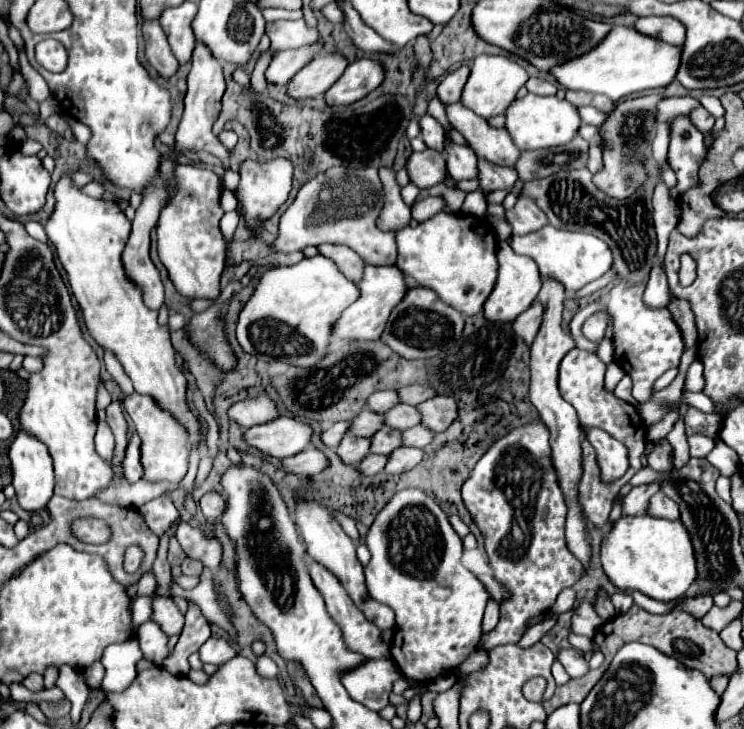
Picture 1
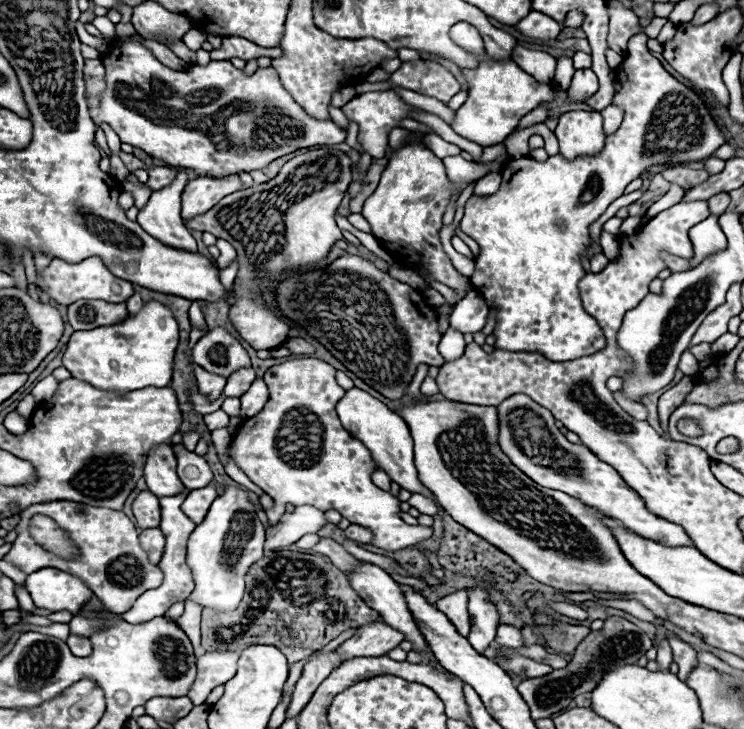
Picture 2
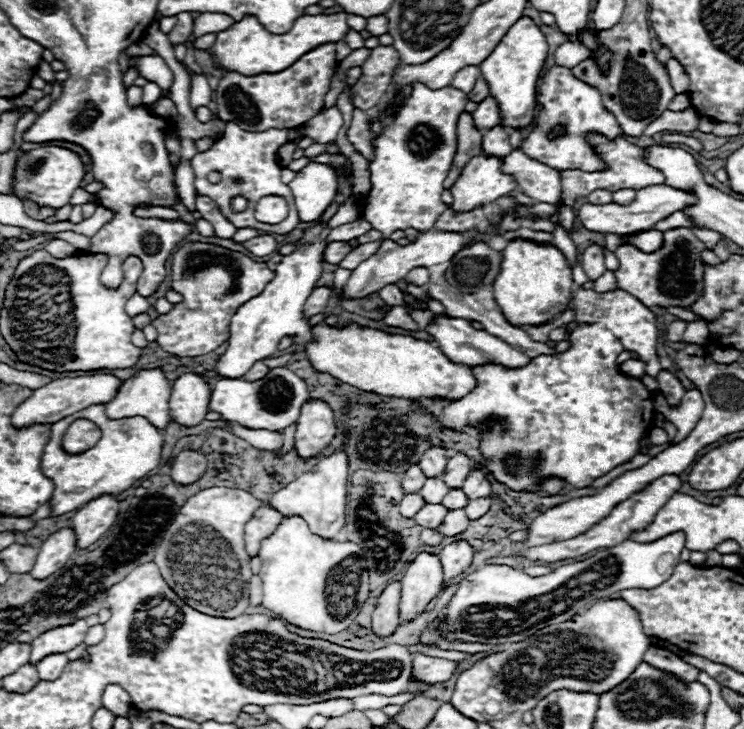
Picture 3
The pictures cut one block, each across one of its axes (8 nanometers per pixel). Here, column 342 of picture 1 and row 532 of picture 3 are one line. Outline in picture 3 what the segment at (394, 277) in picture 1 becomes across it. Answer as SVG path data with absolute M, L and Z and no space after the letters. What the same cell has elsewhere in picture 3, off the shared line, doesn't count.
M336 452L328 458L322 458L308 474L300 476L298 480L290 482L284 490L276 492L268 502L268 506L280 510L284 518L292 518L292 516L304 518L312 534L332 540L340 532L346 520L346 484L348 484L346 478L348 478L346 454Z

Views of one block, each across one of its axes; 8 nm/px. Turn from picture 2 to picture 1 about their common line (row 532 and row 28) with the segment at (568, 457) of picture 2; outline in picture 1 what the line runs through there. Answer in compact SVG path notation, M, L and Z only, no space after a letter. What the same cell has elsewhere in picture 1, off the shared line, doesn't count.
M646 16L638 18L634 28L642 34L648 34L652 38L670 42L670 44L684 44L684 24L672 16Z

